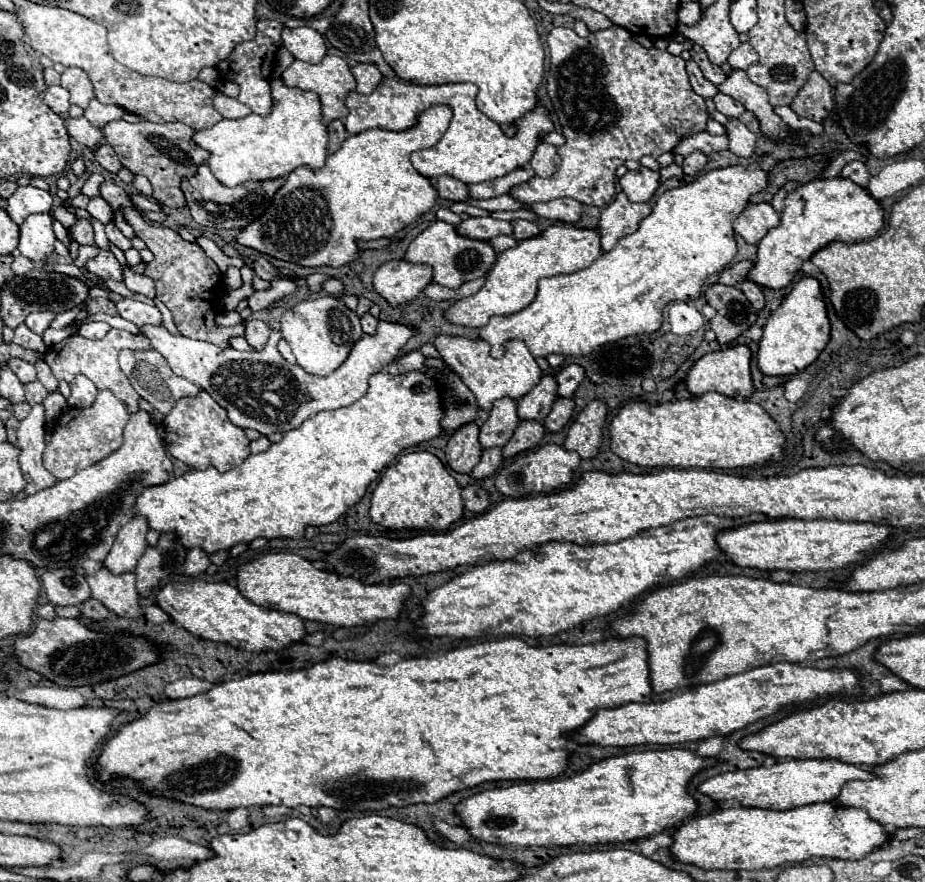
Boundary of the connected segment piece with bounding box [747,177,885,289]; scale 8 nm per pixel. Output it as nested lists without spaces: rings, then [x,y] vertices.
[[[845,177],[813,179],[787,195],[781,223],[769,229],[769,233],[761,239],[755,269],[749,271],[747,279],[763,287],[781,289],[795,277],[795,273],[801,269],[801,263],[807,261],[817,249],[831,241],[867,241],[875,237],[883,225],[885,211],[881,203],[867,191],[867,187],[861,187]]]

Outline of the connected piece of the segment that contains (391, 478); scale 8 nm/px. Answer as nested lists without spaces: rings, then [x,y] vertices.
[[[429,451],[405,453],[399,461],[383,473],[371,497],[371,519],[387,529],[419,529],[419,531],[447,531],[463,517],[461,487],[445,469],[439,457]]]

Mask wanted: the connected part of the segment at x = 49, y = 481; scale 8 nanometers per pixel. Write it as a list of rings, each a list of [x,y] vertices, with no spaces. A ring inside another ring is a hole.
[[[35,405],[17,427],[17,447],[21,447],[19,465],[27,479],[25,495],[53,487],[57,479],[43,467],[41,455],[45,449],[45,415],[43,405]]]

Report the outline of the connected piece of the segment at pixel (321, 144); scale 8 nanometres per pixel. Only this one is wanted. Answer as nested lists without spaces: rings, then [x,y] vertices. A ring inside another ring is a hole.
[[[281,77],[271,81],[273,109],[269,115],[251,113],[241,119],[221,119],[209,129],[197,131],[193,141],[211,153],[207,165],[225,187],[245,181],[287,177],[299,165],[321,169],[327,159],[327,125],[323,123],[321,99],[313,91],[289,87]]]

